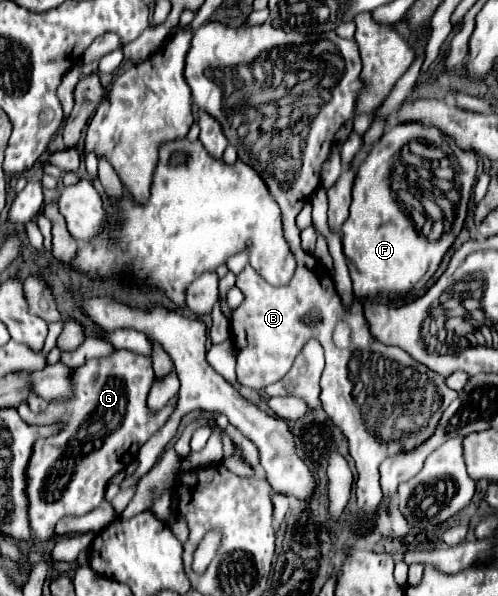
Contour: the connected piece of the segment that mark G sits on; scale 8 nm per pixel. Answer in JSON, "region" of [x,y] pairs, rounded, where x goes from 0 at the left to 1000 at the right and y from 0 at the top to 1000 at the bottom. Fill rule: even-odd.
{"region":[[[237,587],[213,601],[177,604],[169,614],[153,621],[149,631],[149,654],[153,668],[133,678],[100,678],[88,691],[68,695],[52,678],[36,681],[36,695],[60,708],[80,715],[100,715],[124,708],[124,721],[112,732],[84,735],[68,745],[68,762],[56,782],[56,859],[60,859],[60,884],[68,903],[110,906],[110,883],[116,872],[133,866],[169,866],[209,839],[217,805],[257,785],[273,765],[281,748],[325,718],[353,681],[353,668],[317,691],[305,691],[293,678],[297,658],[305,651],[305,604],[297,597],[269,594],[261,587]]]}

